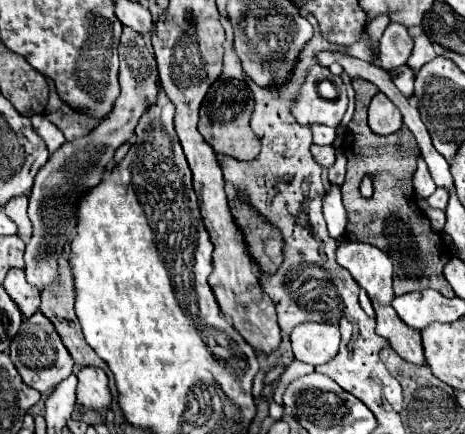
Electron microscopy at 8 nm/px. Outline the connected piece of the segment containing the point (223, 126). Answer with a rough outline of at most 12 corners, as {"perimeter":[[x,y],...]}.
{"perimeter":[[219,78],[201,104],[199,132],[217,154],[253,160],[253,94]]}

